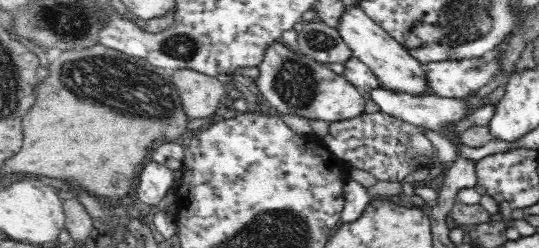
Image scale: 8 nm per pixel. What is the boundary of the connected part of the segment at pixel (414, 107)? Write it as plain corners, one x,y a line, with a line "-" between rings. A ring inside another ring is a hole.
377,88
369,92
374,100
380,106
381,111
411,123
418,127
437,131
444,137
447,137
454,145
460,147
463,145
461,135
456,130
450,130
449,126
468,115
472,115
472,107
466,99
462,98
447,98
438,96
414,96
401,92
392,92
387,88

